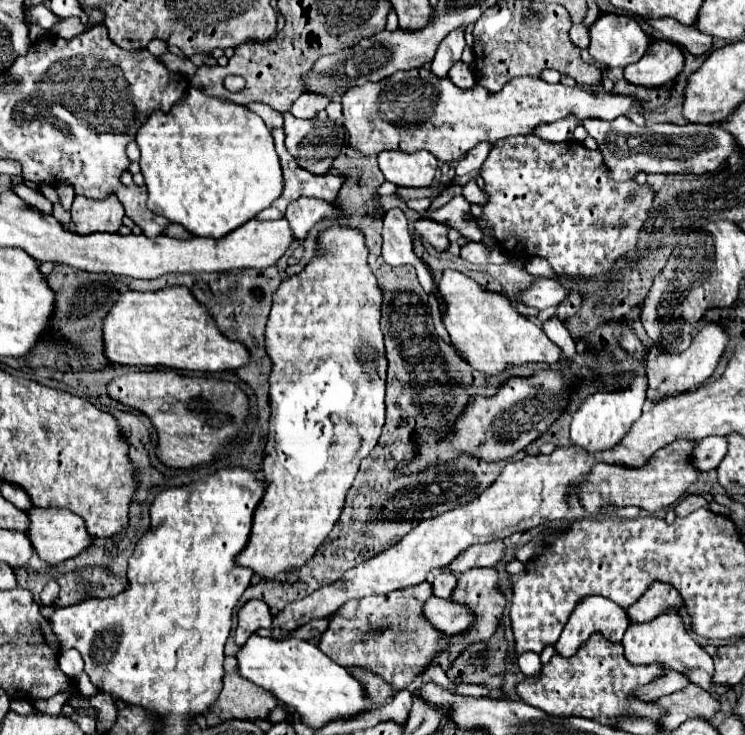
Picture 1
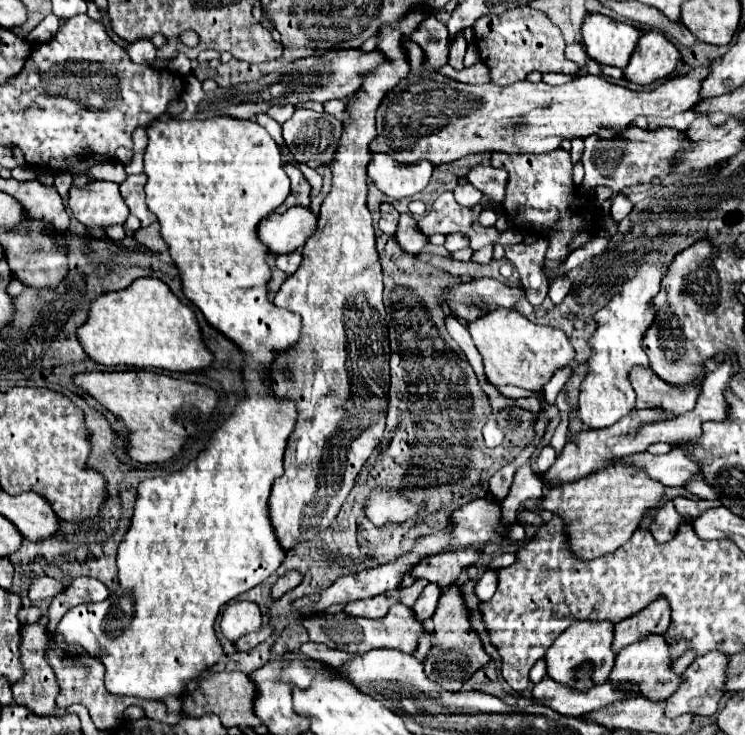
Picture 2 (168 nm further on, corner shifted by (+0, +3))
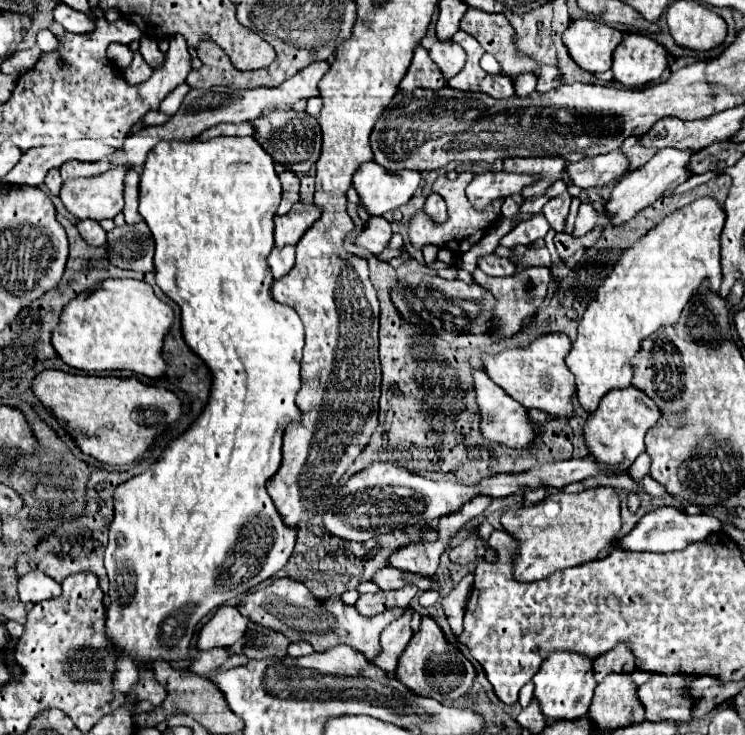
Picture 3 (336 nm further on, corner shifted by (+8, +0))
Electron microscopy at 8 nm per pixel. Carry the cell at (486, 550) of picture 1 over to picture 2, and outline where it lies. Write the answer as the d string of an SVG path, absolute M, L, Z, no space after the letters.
M463 549L463 551L447 551L445 555L431 555L427 559L421 559L413 569L411 569L411 577L419 579L425 577L429 583L439 585L441 589L449 587L459 573L469 567L471 563L475 563L481 557L481 551L475 549Z

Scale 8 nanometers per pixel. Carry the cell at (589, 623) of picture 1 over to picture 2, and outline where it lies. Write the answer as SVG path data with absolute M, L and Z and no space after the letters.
M571 623L571 627L555 639L555 643L549 647L545 655L547 675L557 683L573 687L577 679L577 669L583 665L591 665L593 667L593 673L591 673L593 685L601 685L609 679L609 673L615 661L611 643L613 643L613 625L611 623Z

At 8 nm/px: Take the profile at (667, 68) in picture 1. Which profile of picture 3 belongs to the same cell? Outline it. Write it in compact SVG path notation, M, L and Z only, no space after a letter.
M631 32L625 34L613 52L613 78L627 88L637 88L657 80L667 68L667 50L663 44Z

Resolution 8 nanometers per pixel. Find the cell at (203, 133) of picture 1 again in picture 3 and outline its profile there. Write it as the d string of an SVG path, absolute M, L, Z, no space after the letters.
M221 136L221 138L209 138L209 140L197 140L197 138L191 138L191 140L161 140L161 142L147 154L147 160L145 160L145 166L143 166L143 172L141 172L141 182L139 182L139 214L143 216L143 220L145 220L147 226L151 228L151 234L153 234L153 240L155 240L155 274L157 274L157 286L159 286L171 300L175 300L175 302L181 306L183 338L185 338L185 342L191 346L191 350L193 350L197 356L201 356L201 358L207 362L207 366L211 368L213 386L211 386L209 404L205 406L203 414L193 422L193 426L191 426L183 436L179 436L177 440L173 440L173 442L169 444L169 448L165 450L163 458L155 464L155 468L149 468L147 472L143 472L143 474L131 478L131 480L127 480L127 482L123 482L123 484L119 484L119 486L115 488L115 496L113 496L113 498L115 498L115 518L113 518L111 526L109 526L109 544L107 544L107 550L105 550L105 568L107 568L107 574L109 574L111 586L115 586L115 594L111 594L111 604L109 604L107 620L105 620L105 632L107 632L109 642L113 644L113 648L117 650L117 666L115 666L111 684L113 684L113 688L115 688L117 692L121 692L121 694L129 694L129 690L133 690L133 686L137 684L137 678L139 678L139 664L141 664L141 662L143 662L143 664L153 664L153 662L157 662L157 660L183 660L183 658L187 658L189 646L191 646L193 634L195 634L195 628L197 628L197 624L201 622L201 618L205 618L213 608L217 608L217 606L229 602L231 598L235 598L235 596L239 596L239 594L251 590L251 588L257 586L259 582L271 578L277 570L281 570L281 568L287 564L287 560L289 560L289 556L291 556L291 552L293 552L293 546L295 546L295 534L297 534L297 530L283 524L283 520L281 520L281 516L277 514L277 508L273 506L273 500L269 498L267 488L265 488L267 480L279 470L279 464L281 464L281 438L283 438L285 428L287 428L289 424L301 424L301 418L303 418L299 406L295 404L295 394L297 394L299 386L301 386L301 380L299 380L299 360L301 360L303 338L305 338L305 336L303 336L303 324L301 324L299 314L297 314L293 308L283 306L283 304L277 304L277 302L273 300L273 296L271 296L273 274L269 274L269 264L267 264L267 256L269 256L271 250L273 250L273 216L275 216L275 210L277 210L279 202L281 202L281 182L279 182L279 178L277 178L277 174L275 174L275 170L273 170L273 158L265 152L265 148L263 148L253 136L241 136L241 138L225 138L225 136Z

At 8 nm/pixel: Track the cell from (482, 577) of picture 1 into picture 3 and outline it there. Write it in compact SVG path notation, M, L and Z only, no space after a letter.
M423 616L419 632L411 638L411 642L405 648L405 652L399 658L395 676L409 690L413 690L415 694L421 694L421 696L445 702L445 700L455 700L455 698L463 696L471 688L471 684L475 680L475 668L459 652L459 648L453 646L445 638L445 634L439 628L439 624L431 616Z

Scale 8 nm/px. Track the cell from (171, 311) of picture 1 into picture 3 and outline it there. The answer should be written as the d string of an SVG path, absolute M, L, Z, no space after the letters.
M109 278L103 280L91 294L79 294L71 300L61 312L61 322L57 330L53 330L53 346L59 352L61 360L73 368L87 372L105 372L105 370L131 370L145 374L149 378L161 378L167 370L167 362L163 358L163 340L175 320L171 306L161 302L153 288L147 282L133 278Z

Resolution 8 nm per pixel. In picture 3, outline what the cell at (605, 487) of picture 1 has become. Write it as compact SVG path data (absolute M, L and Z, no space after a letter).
M597 486L579 494L551 494L545 500L501 516L503 528L519 540L515 556L515 578L521 582L543 580L557 570L581 566L609 554L621 532L621 500L615 488Z

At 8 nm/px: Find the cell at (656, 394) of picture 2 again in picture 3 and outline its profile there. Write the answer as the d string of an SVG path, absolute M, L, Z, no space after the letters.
M635 386L629 388L613 388L605 398L601 398L601 404L597 412L593 412L585 422L585 444L589 452L595 456L595 460L605 462L609 466L619 466L621 470L629 468L633 460L645 450L643 438L647 430L661 418L659 406L649 400L649 396Z

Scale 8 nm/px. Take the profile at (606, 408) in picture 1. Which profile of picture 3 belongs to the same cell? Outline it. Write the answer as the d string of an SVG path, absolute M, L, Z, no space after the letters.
M699 198L667 216L621 254L613 272L597 288L595 300L585 310L577 340L565 358L575 376L577 400L587 414L597 410L599 400L609 390L631 386L631 360L639 354L639 342L659 326L675 324L689 298L697 294L703 278L709 280L711 290L719 290L719 236L723 224L725 212L721 206L713 198Z

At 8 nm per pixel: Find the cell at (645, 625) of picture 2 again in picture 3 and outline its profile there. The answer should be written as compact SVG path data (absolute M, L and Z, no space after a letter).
M623 642L617 644L613 650L601 654L601 658L593 660L593 672L597 682L601 682L611 672L633 672L633 670L635 670L633 652Z

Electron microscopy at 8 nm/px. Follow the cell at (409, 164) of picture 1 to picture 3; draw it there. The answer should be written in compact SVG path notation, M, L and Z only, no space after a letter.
M365 162L365 166L353 174L353 188L373 216L383 216L385 212L407 204L419 182L421 174L415 170L403 170L395 174L377 162Z

